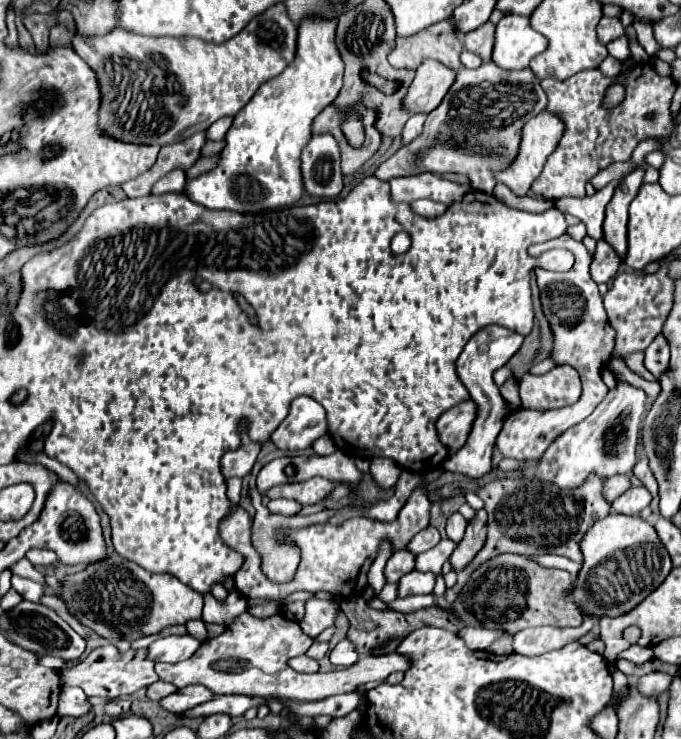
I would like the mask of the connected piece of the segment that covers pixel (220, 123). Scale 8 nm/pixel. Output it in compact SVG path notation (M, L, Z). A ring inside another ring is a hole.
M221 118L221 120L217 120L211 128L207 128L207 132L209 132L207 138L209 140L223 140L227 130L231 128L231 122L233 122L233 118Z

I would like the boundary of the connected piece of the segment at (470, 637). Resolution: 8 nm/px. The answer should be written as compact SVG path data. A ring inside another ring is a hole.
M463 628L459 632L459 636L463 638L463 642L467 646L471 646L473 650L489 650L491 648L491 642L499 638L501 632L497 630L485 630L485 628Z

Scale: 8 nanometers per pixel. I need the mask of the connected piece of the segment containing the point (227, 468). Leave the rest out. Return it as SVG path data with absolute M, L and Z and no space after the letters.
M245 438L237 450L225 452L223 458L221 458L223 476L225 478L233 478L233 476L245 478L251 472L259 450L261 450L259 442L251 442L249 438Z

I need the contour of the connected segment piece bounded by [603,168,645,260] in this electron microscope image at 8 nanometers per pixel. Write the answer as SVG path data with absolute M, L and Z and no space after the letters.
M637 168L631 174L627 174L623 178L623 182L619 184L619 188L615 190L611 202L607 204L603 234L605 234L605 242L611 244L613 250L617 250L621 260L627 254L627 220L629 220L627 208L639 192L639 186L643 182L643 174L645 174L643 168Z

